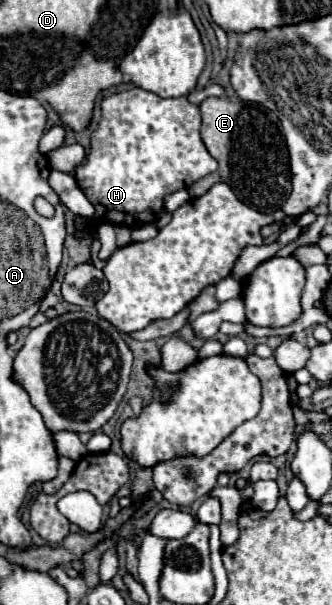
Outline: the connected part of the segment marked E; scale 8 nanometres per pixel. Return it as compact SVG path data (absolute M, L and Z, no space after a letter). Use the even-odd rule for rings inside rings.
M205 98L201 102L201 138L207 146L209 154L219 162L219 168L205 178L197 180L189 186L189 196L199 198L203 196L213 184L225 182L231 186L235 196L247 204L249 208L261 214L273 214L281 210L285 198L289 196L291 182L289 182L289 154L285 136L281 132L279 118L255 104L255 102L241 102L241 100L221 100L221 98Z

